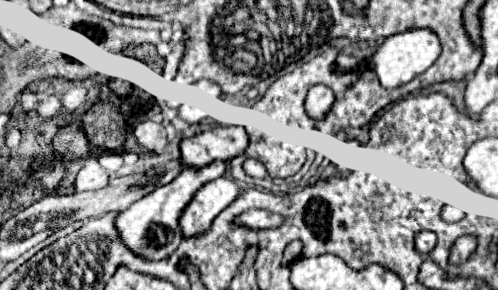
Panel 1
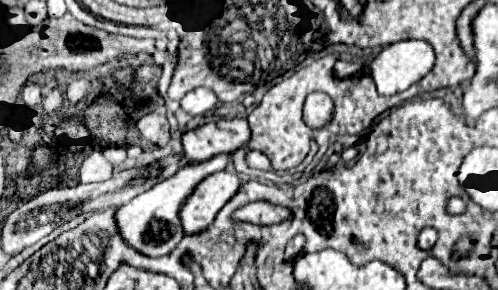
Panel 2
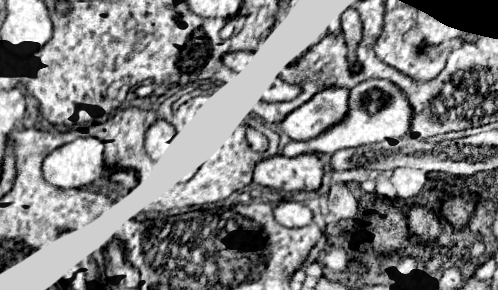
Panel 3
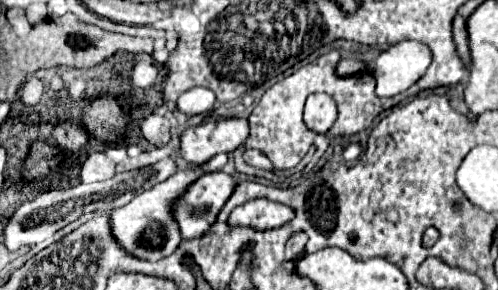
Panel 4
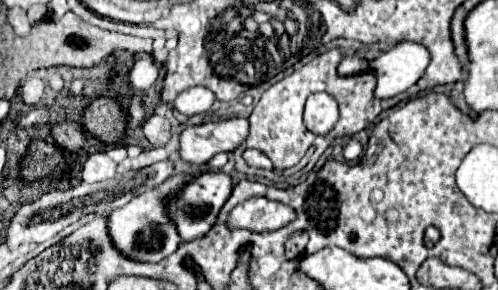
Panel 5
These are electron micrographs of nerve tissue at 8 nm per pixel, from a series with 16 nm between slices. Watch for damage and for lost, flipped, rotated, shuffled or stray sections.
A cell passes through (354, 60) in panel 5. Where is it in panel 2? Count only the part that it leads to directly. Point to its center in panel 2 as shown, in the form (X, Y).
(344, 69)

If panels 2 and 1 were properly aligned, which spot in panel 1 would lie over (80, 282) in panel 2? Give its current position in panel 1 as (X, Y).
(78, 288)

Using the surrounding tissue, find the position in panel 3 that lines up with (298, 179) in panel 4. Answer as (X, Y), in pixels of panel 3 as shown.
(202, 84)

